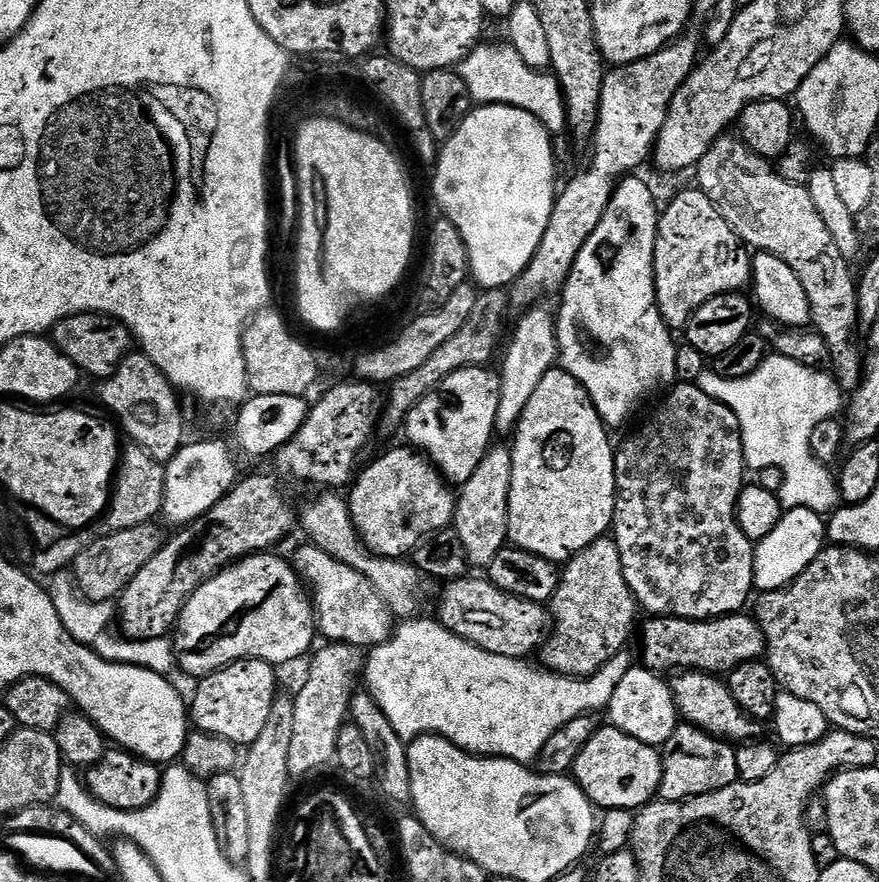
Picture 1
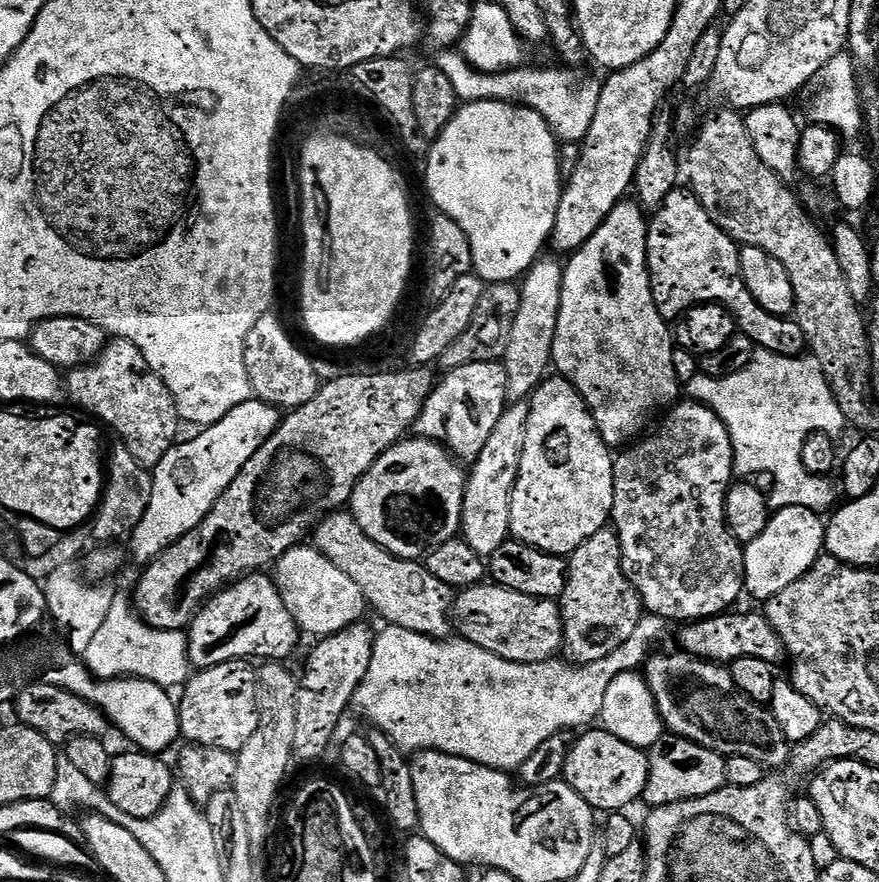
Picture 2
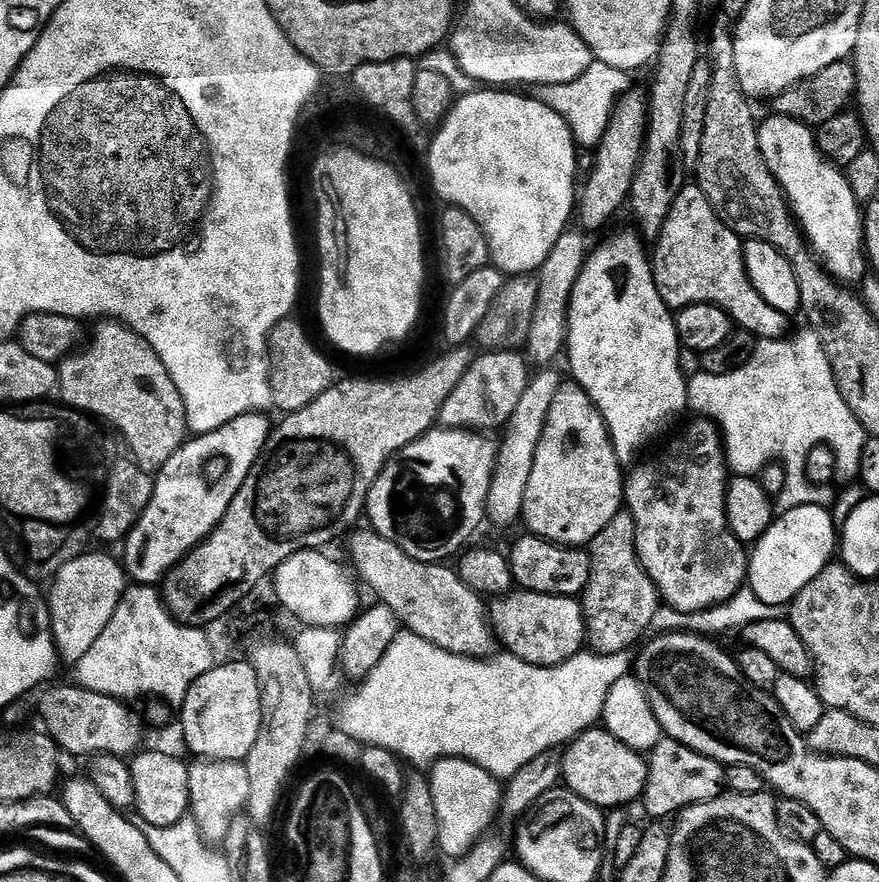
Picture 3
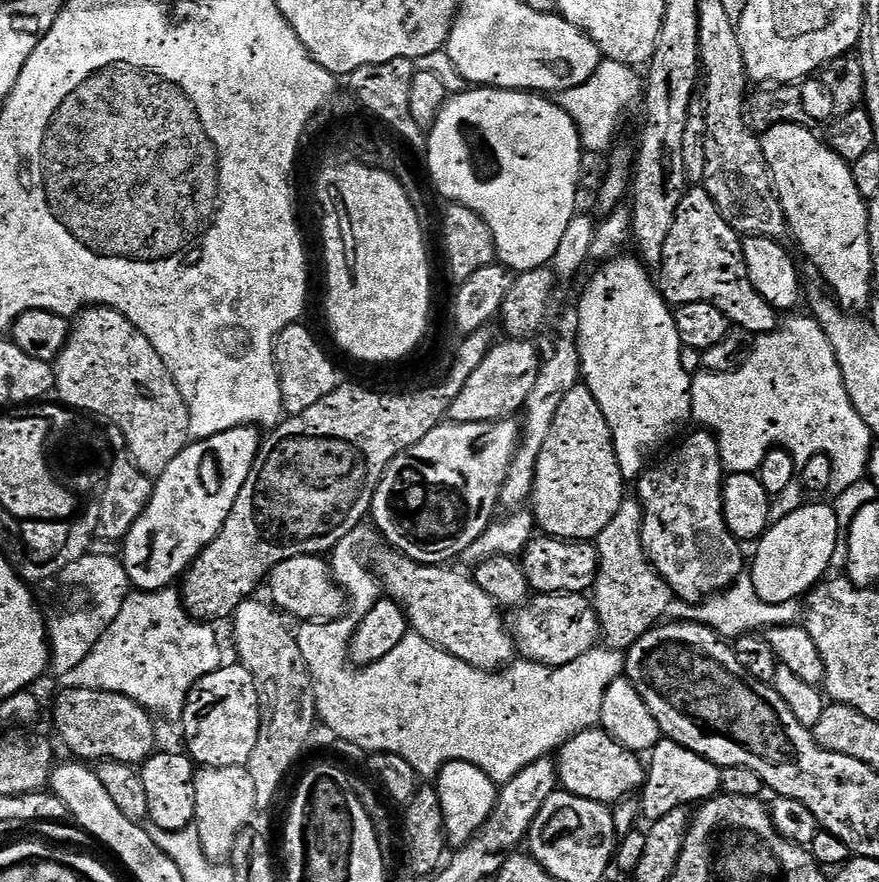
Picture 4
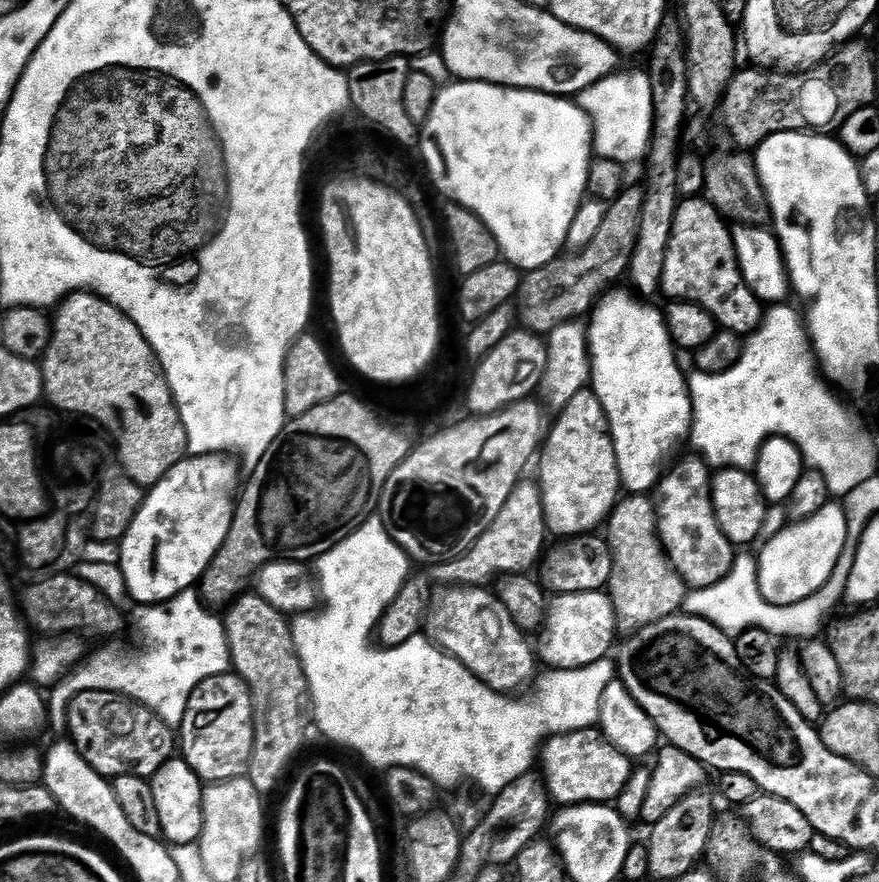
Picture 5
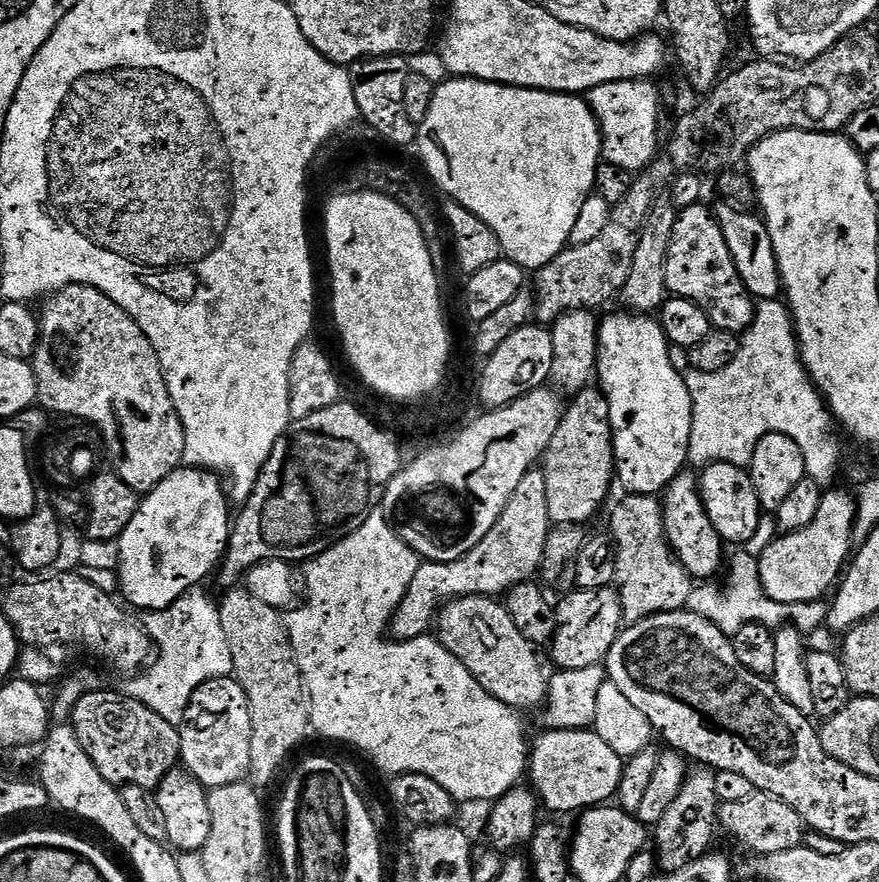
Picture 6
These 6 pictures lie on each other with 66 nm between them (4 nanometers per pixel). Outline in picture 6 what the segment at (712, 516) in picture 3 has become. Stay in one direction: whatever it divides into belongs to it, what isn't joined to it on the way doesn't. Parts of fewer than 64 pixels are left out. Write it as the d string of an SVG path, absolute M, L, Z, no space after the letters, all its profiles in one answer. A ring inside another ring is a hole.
M685 470L679 472L671 480L662 496L662 511L668 546L672 549L676 559L680 561L680 565L687 570L693 581L711 581L713 579L711 576L720 567L725 567L724 548L726 549L726 544L721 540L718 530L714 530L714 526L706 514L706 506L700 497L700 482L697 473Z

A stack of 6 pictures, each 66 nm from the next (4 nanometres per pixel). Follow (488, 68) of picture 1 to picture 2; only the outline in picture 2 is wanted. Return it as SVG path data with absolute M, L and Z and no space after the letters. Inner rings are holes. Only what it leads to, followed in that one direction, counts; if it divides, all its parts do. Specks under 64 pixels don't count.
M444 50L434 60L435 67L450 78L450 86L454 86L457 101L473 104L497 100L503 104L519 104L522 108L534 110L544 119L548 127L556 133L561 141L579 145L587 140L588 131L594 122L594 114L598 110L601 81L584 80L575 84L564 72L556 68L507 68L505 72L483 72L471 64L459 51Z

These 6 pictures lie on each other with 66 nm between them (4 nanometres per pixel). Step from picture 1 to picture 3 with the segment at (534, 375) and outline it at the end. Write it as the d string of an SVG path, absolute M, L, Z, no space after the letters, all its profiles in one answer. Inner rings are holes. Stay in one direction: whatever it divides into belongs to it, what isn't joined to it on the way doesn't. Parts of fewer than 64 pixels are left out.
M566 230L560 235L554 250L550 250L546 262L538 269L538 298L526 341L526 349L528 348L526 356L533 365L554 363L556 355L559 352L561 355L566 348L568 303L572 297L578 274L588 261L590 251L590 244L584 241L585 233L580 230L572 231Z

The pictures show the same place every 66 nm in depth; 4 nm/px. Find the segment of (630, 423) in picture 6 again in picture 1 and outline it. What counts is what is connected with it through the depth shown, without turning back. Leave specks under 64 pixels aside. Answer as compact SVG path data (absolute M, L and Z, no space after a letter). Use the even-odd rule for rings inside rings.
M629 174L612 191L610 202L602 214L602 222L594 226L594 234L586 238L582 250L572 267L567 282L564 283L560 300L560 316L555 317L556 322L556 346L558 349L558 364L564 371L569 372L584 387L584 392L588 395L592 405L596 407L596 412L609 429L615 430L619 424L624 424L636 412L636 407L643 400L651 398L655 392L663 393L669 386L677 383L675 372L675 354L678 347L677 341L672 341L673 333L664 325L664 319L660 317L660 311L656 305L656 279L654 278L654 250L656 249L656 226L658 223L658 207L656 200L652 197L652 192L648 189L648 184L644 180L639 180L639 175Z

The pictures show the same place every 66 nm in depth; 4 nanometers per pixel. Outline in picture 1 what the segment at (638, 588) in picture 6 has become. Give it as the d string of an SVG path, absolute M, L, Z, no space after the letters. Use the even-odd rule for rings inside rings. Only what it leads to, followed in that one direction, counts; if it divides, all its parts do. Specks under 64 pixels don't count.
M601 538L586 546L563 565L559 584L550 601L550 635L539 649L538 656L544 659L543 667L559 676L589 676L608 660L625 651L624 643L632 632L638 605L622 574L622 562L615 539Z

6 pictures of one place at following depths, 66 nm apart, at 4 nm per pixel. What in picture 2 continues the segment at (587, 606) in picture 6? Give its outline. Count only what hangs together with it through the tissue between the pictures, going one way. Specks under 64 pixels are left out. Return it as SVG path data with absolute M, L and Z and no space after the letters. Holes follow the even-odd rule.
M495 582L463 589L454 600L454 620L470 643L510 662L546 664L564 646L564 618L555 599L540 600Z

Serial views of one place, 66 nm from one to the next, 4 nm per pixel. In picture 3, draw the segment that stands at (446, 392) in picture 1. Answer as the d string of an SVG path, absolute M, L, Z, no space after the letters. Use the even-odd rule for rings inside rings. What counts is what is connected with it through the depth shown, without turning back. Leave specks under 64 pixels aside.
M497 350L477 355L466 370L462 382L454 386L454 394L446 398L440 411L439 423L446 428L465 430L503 429L529 386L528 368L529 361L516 350Z

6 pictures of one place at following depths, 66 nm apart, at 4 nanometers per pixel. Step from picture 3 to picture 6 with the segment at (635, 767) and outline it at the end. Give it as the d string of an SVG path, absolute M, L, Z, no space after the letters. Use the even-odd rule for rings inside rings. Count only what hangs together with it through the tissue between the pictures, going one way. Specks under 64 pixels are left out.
M566 728L547 731L534 740L530 748L530 784L541 805L547 811L549 808L552 812L575 814L607 805L620 788L625 757L610 750L595 730Z

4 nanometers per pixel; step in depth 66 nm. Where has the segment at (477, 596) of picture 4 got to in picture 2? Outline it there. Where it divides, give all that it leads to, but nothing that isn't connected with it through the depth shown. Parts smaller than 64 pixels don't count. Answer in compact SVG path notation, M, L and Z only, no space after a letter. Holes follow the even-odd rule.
M347 511L334 512L320 521L314 533L314 547L330 558L346 578L354 578L371 609L373 606L391 627L417 632L434 640L447 640L453 635L454 589L434 578L423 563L403 560L378 546Z

